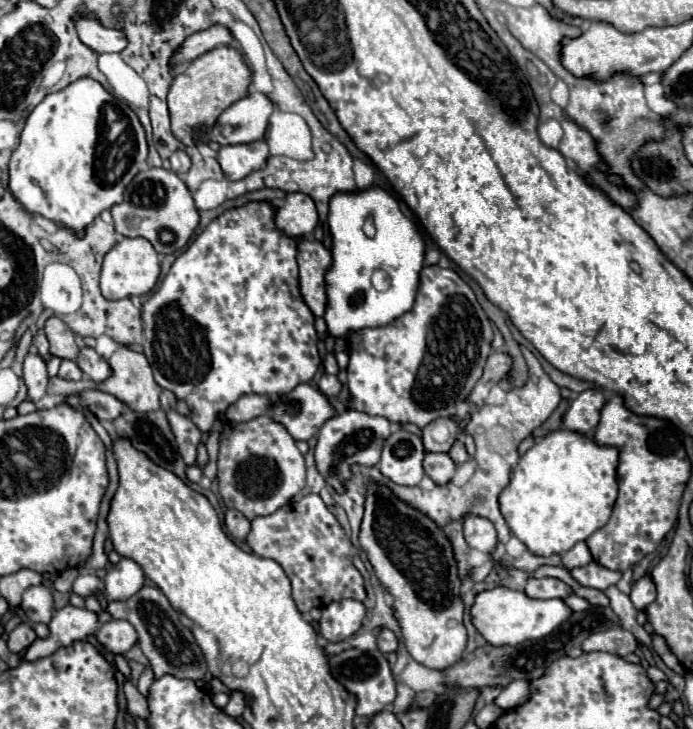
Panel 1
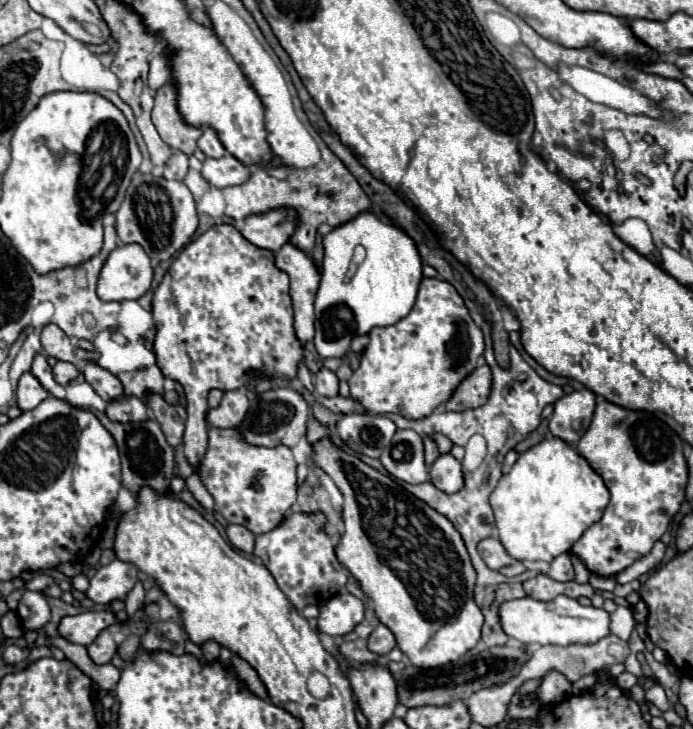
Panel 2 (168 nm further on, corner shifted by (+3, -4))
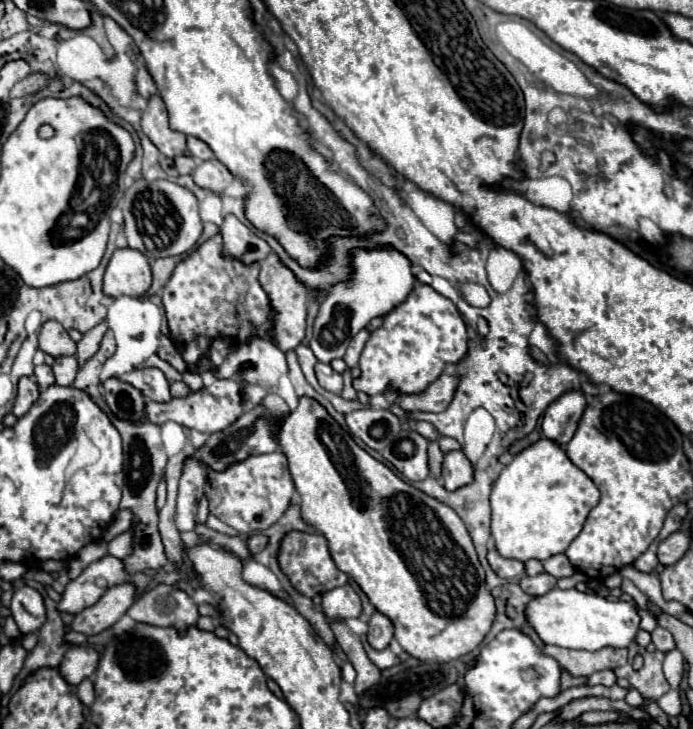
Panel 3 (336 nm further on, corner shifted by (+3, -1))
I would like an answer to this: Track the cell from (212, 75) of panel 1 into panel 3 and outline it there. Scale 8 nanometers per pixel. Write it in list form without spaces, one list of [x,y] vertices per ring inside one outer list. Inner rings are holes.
[[[159,94],[149,98],[147,108],[143,110],[141,126],[143,126],[143,132],[149,136],[149,140],[165,156],[173,158],[173,156],[179,156],[179,154],[187,154],[187,150],[185,150],[187,136],[169,128],[169,116],[167,116],[167,110],[165,110],[165,102]]]

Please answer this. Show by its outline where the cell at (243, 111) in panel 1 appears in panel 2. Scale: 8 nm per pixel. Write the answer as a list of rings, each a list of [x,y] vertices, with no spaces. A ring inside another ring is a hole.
[[[201,129],[203,135],[201,139],[197,141],[197,147],[207,155],[207,157],[213,157],[213,159],[219,159],[225,155],[225,149],[223,145],[217,141],[217,135],[213,133],[213,129]]]

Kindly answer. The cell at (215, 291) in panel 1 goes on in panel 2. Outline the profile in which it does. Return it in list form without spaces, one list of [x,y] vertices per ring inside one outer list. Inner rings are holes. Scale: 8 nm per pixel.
[[[215,225],[199,239],[191,241],[171,263],[163,281],[153,295],[153,317],[157,325],[155,357],[165,377],[183,385],[187,397],[187,423],[183,433],[183,455],[193,471],[205,455],[207,445],[207,393],[211,389],[237,389],[245,385],[245,369],[269,369],[277,373],[277,381],[261,381],[257,393],[273,387],[285,387],[297,377],[297,363],[303,355],[303,345],[293,333],[293,307],[289,299],[289,277],[273,265],[273,253],[253,249],[249,241],[231,225]]]

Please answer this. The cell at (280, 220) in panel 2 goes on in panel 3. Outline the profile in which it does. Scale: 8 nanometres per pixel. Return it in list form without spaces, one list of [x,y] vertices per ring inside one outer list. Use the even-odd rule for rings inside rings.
[[[227,216],[221,224],[221,236],[223,236],[223,250],[229,258],[239,258],[245,264],[261,262],[269,252],[271,246],[251,232],[239,218]]]

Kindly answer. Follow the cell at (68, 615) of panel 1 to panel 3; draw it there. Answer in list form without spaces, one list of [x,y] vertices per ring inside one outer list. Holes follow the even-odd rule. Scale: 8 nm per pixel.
[[[129,582],[109,588],[97,604],[85,608],[81,614],[75,616],[71,628],[85,636],[95,636],[113,626],[127,612],[133,600],[135,600],[135,588]]]

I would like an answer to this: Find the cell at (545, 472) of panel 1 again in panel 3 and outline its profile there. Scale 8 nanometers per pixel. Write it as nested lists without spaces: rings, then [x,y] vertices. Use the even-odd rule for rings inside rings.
[[[541,438],[519,452],[493,484],[491,536],[495,548],[501,556],[521,562],[531,558],[547,560],[561,554],[577,538],[599,500],[601,492],[593,480],[567,458],[557,442]]]

